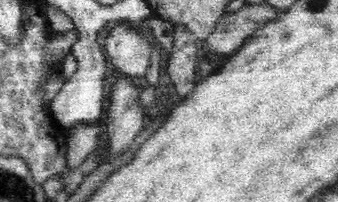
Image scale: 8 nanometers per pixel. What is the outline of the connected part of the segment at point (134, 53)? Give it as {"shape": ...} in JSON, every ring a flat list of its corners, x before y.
{"shape":[[109,24,106,28,105,52,114,68,123,76,143,77,149,64,150,44,130,24]]}

